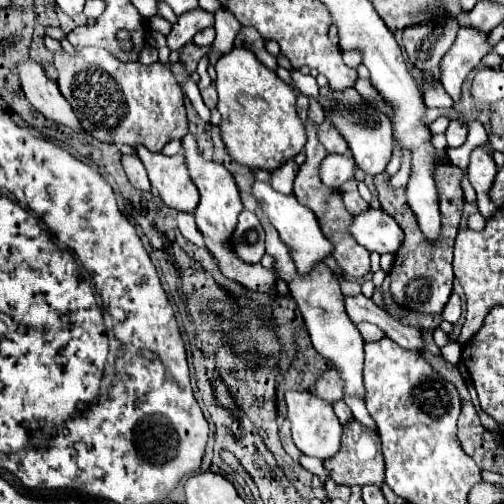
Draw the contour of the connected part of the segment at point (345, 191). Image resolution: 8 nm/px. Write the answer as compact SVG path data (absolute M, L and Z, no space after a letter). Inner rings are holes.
M350 179L350 181L346 181L342 187L340 187L340 191L342 191L342 195L344 195L344 205L346 205L346 209L350 211L350 213L362 213L364 209L368 209L370 207L370 203L366 203L362 197L360 197L360 193L358 193L358 189L356 189L356 179Z

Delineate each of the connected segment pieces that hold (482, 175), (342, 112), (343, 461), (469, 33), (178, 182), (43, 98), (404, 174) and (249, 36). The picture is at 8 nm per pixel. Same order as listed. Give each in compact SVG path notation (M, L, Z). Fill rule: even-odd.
M478 147L470 155L470 165L468 165L468 181L476 189L478 195L478 211L482 213L484 219L490 219L496 213L496 205L490 201L490 189L496 177L496 163L486 147Z
M322 87L320 95L328 95L328 97L334 97L336 101L344 101L344 103L338 103L332 113L326 111L326 117L332 121L332 125L348 141L350 151L352 151L352 155L356 159L356 165L366 175L378 175L378 173L382 173L386 169L388 161L390 161L392 147L394 147L390 119L384 113L380 113L376 107L370 107L368 103L364 103L362 97L356 93L356 89L346 89L346 91L338 91L336 93L336 91L330 91L330 87Z
M352 419L350 423L344 425L344 433L342 433L342 447L340 451L330 457L328 461L324 461L324 467L328 469L330 477L338 483L338 485L378 485L382 487L384 483L384 459L382 459L382 443L378 433L358 425L356 419Z
M460 27L454 45L444 55L440 65L440 81L454 103L460 101L462 83L472 69L476 69L482 59L492 51L488 33L474 27Z
M138 145L136 151L160 199L176 211L194 213L198 207L198 189L190 181L186 159L182 159L180 153L172 157L166 157L164 153L152 153L144 145Z
M26 59L18 65L18 73L22 81L22 91L36 111L40 111L46 119L54 123L72 129L74 133L84 133L76 113L72 111L70 103L62 97L56 81L48 79L38 63Z
M408 149L403 150L400 170L390 179L389 183L393 187L405 186L409 179L411 166L411 152Z
M242 27L240 31L238 31L238 35L236 35L236 45L238 47L246 47L246 49L250 49L252 53L256 53L256 57L268 67L268 69L276 69L278 65L276 65L276 59L266 51L266 47L264 47L264 39L260 37L260 33L254 29L254 27Z

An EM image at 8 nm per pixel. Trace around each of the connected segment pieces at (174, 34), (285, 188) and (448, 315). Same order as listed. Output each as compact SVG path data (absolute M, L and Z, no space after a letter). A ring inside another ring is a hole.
M196 7L190 13L182 13L178 17L178 23L172 27L170 35L166 37L168 49L170 51L180 49L182 45L190 43L198 31L202 31L206 27L214 27L214 15L204 11L202 7Z
M290 159L286 161L280 169L272 171L270 173L270 185L276 189L276 191L282 191L282 193L292 193L292 183L294 183L294 177L298 173L298 165Z
M452 293L452 295L450 295L450 301L446 303L446 307L444 307L444 311L442 311L442 317L444 317L444 321L456 323L458 317L460 317L460 313L462 313L460 297L458 297L458 293Z

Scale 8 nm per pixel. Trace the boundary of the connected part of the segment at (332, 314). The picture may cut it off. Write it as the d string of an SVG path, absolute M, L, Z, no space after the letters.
M256 209L256 215L258 215L258 219L266 231L266 253L276 259L274 269L276 269L278 277L286 277L286 273L292 277L288 287L290 287L294 301L298 303L298 307L302 311L302 317L304 317L304 323L306 323L310 337L312 337L314 349L322 357L330 359L330 363L340 369L340 375L344 379L344 393L346 395L358 395L364 399L364 385L362 385L362 361L364 361L364 349L362 347L364 347L364 341L362 341L362 335L358 333L356 325L350 321L350 317L344 309L344 295L340 291L340 283L338 283L336 275L324 263L316 265L316 269L308 277L298 275L298 271L294 269L294 261L290 257L288 247L280 241L278 233L270 225L268 217L262 213L262 209Z

